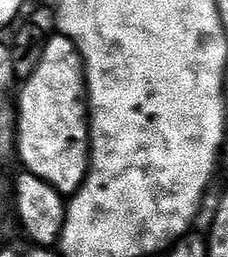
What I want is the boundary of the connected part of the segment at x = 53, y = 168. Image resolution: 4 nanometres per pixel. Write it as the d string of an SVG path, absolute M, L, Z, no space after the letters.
M57 33L46 45L42 61L38 61L32 76L23 80L18 91L18 159L24 162L23 170L27 174L42 177L42 181L54 185L60 195L71 197L88 175L89 154L84 58L74 41Z

